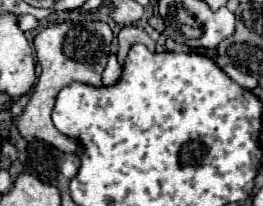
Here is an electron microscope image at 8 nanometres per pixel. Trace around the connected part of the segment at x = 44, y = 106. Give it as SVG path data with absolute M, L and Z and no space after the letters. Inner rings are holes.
M61 23L55 27L47 27L41 29L35 35L35 55L37 61L41 65L41 75L33 87L33 95L23 111L23 115L17 121L17 129L19 135L25 141L45 141L57 149L61 149L63 153L75 153L77 143L71 141L69 137L65 137L61 131L57 131L57 127L51 121L51 111L57 99L57 93L71 83L83 83L83 85L91 85L91 87L101 87L101 73L107 65L105 59L105 47L109 47L113 41L113 31L109 29L107 23L83 23L83 25L73 25L73 23ZM73 57L95 57L95 63L87 63L87 61L77 61Z

